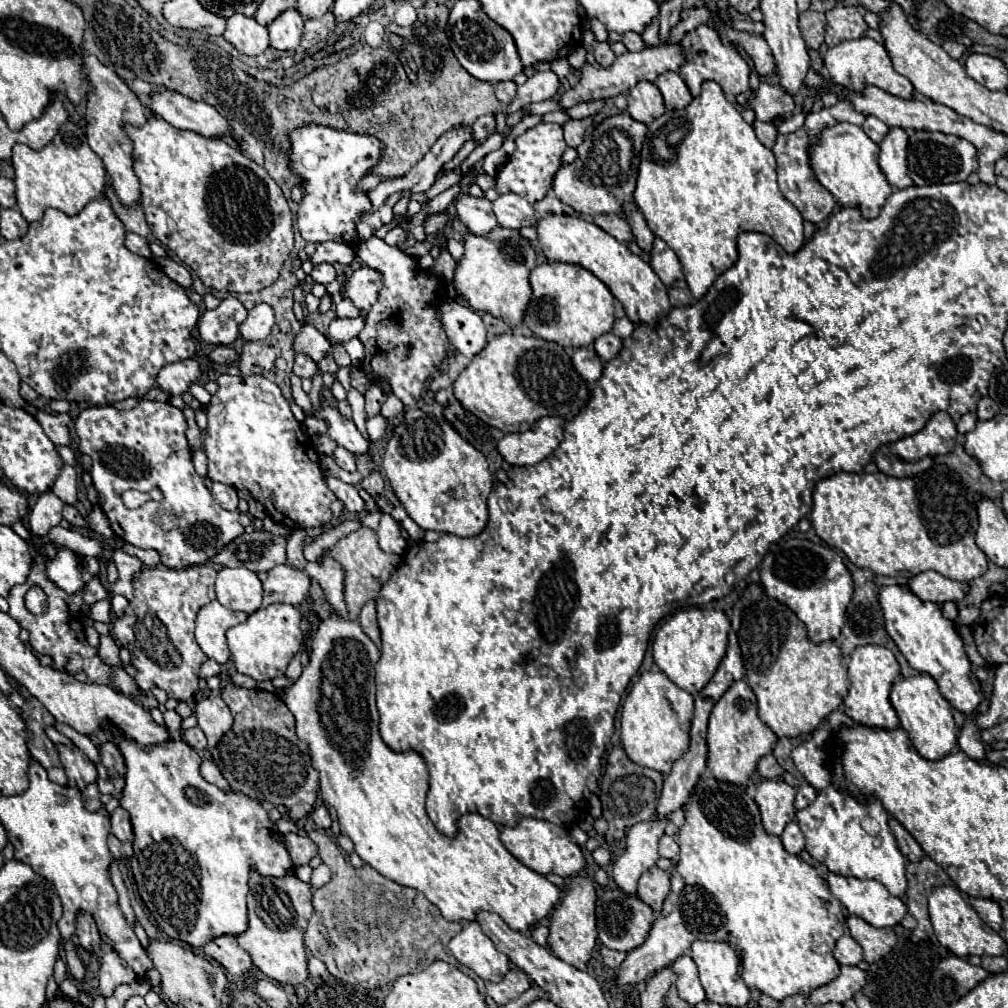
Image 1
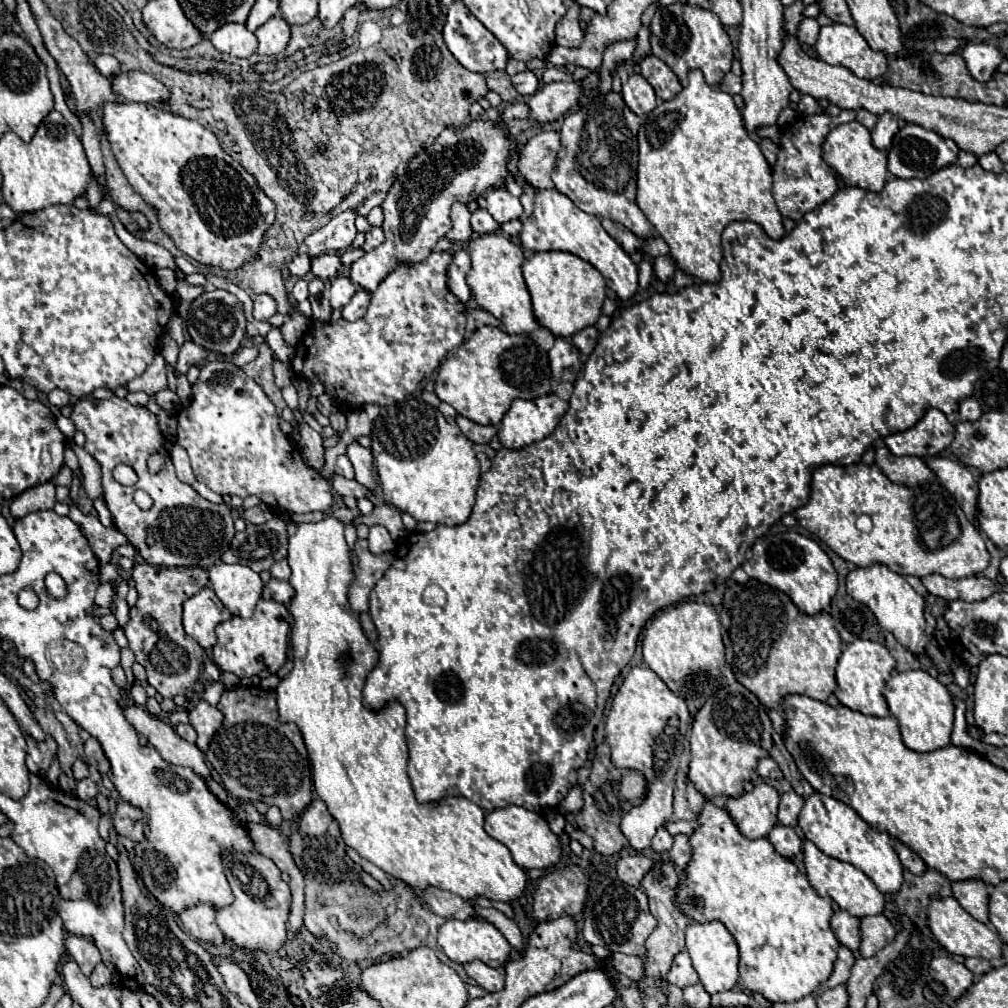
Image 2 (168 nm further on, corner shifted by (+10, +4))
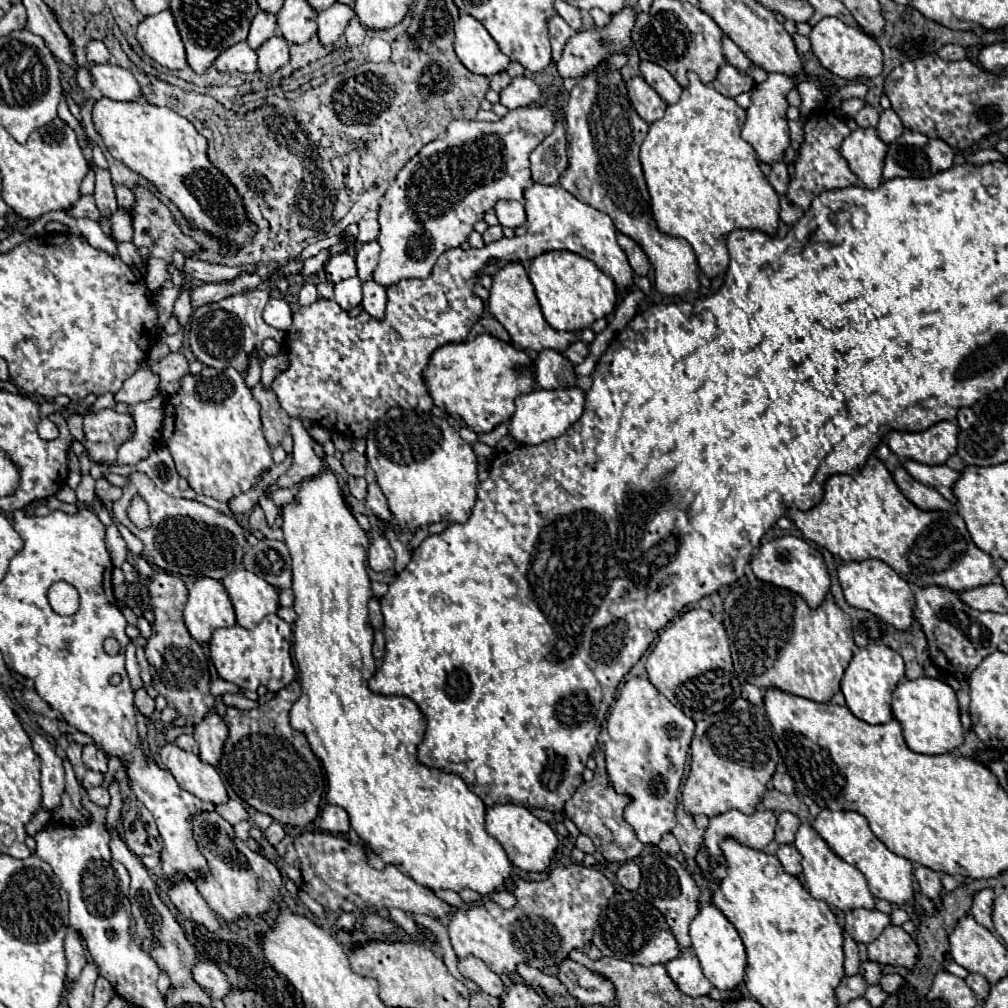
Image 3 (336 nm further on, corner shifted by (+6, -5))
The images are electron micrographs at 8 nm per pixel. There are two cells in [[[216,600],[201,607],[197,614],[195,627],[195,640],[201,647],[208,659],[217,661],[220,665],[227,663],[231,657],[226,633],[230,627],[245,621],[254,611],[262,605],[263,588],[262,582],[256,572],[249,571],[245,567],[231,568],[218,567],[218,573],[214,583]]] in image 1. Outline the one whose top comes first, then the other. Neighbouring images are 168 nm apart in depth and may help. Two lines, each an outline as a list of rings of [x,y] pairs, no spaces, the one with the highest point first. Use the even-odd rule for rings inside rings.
[[[218,567],[214,593],[218,603],[233,611],[252,614],[262,605],[262,582],[245,567]]]
[[[217,600],[201,607],[197,614],[195,640],[208,659],[220,665],[227,663],[231,657],[226,633],[230,627],[245,621],[249,614],[233,611],[223,607]]]

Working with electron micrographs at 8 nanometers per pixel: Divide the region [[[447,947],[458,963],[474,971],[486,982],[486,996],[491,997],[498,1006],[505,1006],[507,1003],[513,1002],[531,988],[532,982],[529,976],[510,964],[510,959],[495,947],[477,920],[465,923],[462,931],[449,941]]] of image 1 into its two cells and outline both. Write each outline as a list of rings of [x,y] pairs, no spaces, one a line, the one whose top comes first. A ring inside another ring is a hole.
[[[477,920],[465,923],[447,947],[458,963],[474,971],[485,982],[497,983],[510,971],[510,959],[495,947]]]
[[[511,965],[510,971],[503,980],[497,983],[486,982],[486,996],[491,997],[496,1005],[505,1006],[514,999],[520,998],[521,994],[531,988],[531,984],[526,973]]]

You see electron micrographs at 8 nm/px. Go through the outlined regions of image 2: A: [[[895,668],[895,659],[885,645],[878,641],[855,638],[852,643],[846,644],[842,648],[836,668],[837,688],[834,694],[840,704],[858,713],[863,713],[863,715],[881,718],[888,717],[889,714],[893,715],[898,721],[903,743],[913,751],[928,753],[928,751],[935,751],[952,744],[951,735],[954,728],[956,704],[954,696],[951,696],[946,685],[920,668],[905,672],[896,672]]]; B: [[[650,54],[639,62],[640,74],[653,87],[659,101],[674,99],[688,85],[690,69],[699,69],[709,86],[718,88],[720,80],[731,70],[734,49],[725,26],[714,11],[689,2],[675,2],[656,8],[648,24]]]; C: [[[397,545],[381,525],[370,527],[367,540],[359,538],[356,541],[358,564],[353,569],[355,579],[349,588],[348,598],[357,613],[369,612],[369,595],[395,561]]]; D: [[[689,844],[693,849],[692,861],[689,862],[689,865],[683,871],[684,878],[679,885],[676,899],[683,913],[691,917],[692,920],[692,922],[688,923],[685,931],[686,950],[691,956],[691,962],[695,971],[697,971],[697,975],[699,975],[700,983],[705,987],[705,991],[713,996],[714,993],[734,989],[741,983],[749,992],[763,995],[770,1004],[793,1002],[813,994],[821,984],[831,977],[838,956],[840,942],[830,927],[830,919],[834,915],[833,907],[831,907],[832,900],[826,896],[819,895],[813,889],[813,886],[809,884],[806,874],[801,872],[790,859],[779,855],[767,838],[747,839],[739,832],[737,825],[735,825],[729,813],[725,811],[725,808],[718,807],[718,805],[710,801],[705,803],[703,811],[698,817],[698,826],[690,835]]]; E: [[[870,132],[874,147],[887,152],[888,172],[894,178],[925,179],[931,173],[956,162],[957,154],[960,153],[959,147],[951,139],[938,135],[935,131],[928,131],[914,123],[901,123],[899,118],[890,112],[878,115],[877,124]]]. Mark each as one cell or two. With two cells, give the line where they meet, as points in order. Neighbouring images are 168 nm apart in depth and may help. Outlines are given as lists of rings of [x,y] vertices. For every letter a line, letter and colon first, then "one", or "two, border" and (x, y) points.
A: two, border (894, 670), (886, 681), (882, 692), (890, 713)
B: two, border (650, 54), (660, 58), (666, 64), (678, 78), (683, 88)
C: two, border (366, 540), (367, 547), (374, 554), (394, 551)
D: two, border (692, 921), (705, 922), (717, 919), (729, 931), (736, 942), (739, 954), (739, 983)
E: two, border (901, 123), (892, 136), (887, 151)

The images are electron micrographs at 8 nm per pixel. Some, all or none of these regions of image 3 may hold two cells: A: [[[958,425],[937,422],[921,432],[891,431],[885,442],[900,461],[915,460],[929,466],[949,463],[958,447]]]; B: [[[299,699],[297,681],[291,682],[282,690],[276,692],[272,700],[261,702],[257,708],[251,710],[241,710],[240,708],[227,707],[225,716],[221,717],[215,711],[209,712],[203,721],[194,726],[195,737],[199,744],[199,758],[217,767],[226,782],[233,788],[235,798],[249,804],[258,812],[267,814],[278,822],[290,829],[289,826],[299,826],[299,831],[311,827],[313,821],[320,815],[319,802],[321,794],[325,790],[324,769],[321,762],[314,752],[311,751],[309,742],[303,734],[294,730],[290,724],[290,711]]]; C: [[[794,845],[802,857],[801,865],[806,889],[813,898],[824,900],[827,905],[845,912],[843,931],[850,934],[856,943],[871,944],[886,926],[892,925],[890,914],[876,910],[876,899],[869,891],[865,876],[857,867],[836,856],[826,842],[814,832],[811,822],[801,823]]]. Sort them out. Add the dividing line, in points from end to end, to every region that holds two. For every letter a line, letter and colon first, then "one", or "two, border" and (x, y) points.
A: one
B: two, border (223, 717), (222, 719), (227, 726), (227, 737), (223, 743), (217, 766)
C: two, border (875, 910), (859, 907), (844, 911)

